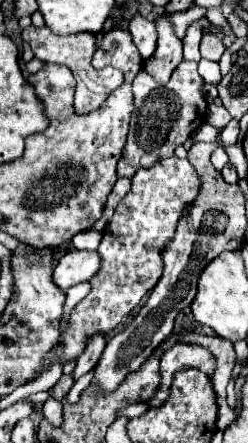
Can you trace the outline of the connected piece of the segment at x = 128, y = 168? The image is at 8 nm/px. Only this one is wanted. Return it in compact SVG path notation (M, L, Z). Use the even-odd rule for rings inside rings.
M181 62L167 84L155 82L147 72L139 72L133 80L135 112L131 114L131 130L127 136L125 152L117 164L117 176L133 176L141 168L157 164L161 158L173 156L173 150L205 122L207 100L203 94L203 78L197 72L197 62Z

